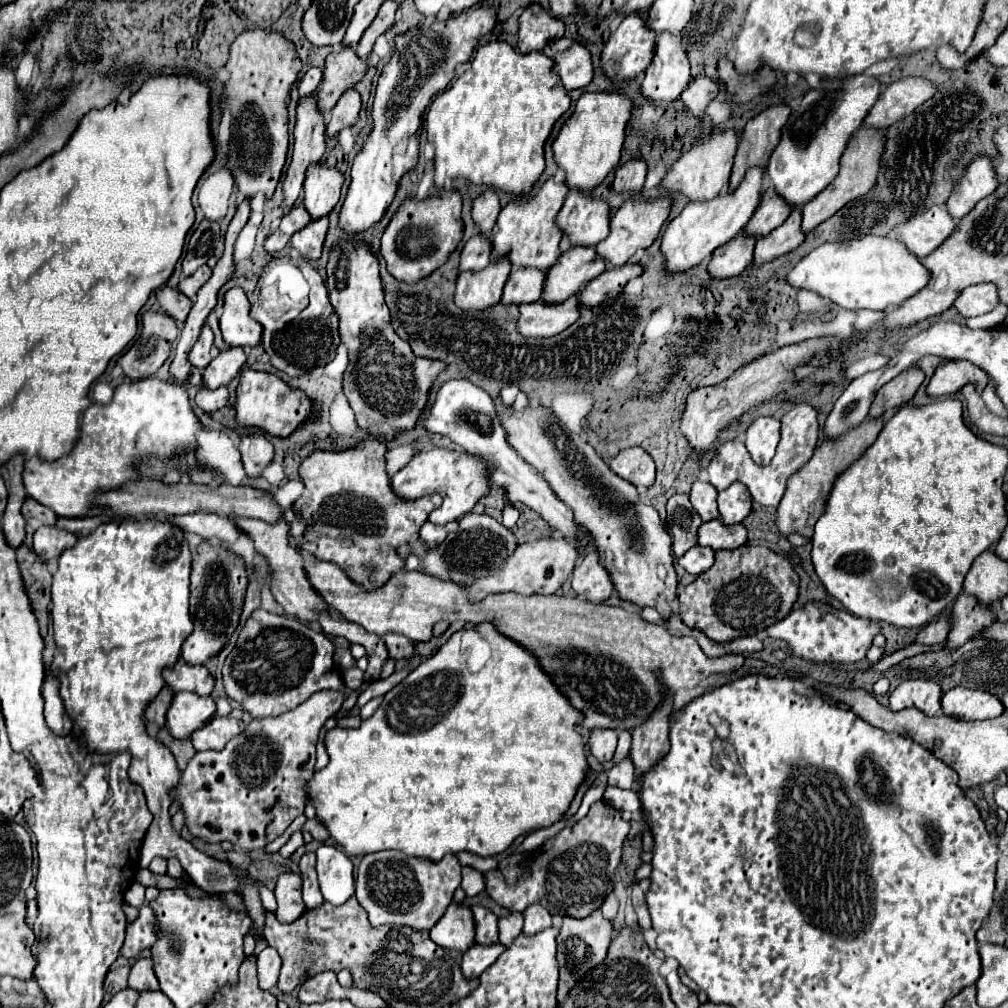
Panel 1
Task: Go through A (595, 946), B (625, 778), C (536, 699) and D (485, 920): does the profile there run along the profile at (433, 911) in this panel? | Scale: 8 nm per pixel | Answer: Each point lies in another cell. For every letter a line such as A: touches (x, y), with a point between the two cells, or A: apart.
A: apart
B: apart
C: touches (409, 855)
D: apart

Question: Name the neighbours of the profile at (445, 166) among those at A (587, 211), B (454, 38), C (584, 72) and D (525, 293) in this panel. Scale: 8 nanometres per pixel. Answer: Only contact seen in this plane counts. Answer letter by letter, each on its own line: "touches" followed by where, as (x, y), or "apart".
A: apart
B: touches (441, 91)
C: touches (554, 73)
D: apart

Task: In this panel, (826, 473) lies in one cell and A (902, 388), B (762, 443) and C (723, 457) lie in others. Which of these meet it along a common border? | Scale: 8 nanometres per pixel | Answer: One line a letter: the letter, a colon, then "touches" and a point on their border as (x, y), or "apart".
A: touches (875, 418)
B: apart
C: touches (796, 471)

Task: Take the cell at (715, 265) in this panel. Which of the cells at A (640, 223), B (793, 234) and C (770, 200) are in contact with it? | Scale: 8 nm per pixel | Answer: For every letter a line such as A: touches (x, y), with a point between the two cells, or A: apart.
A: apart
B: touches (753, 250)
C: touches (747, 235)

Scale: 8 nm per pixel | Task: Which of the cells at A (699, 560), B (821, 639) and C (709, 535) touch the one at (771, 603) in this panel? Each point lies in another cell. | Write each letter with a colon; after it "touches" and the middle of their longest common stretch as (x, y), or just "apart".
A: touches (710, 566)
B: touches (781, 619)
C: touches (730, 549)

